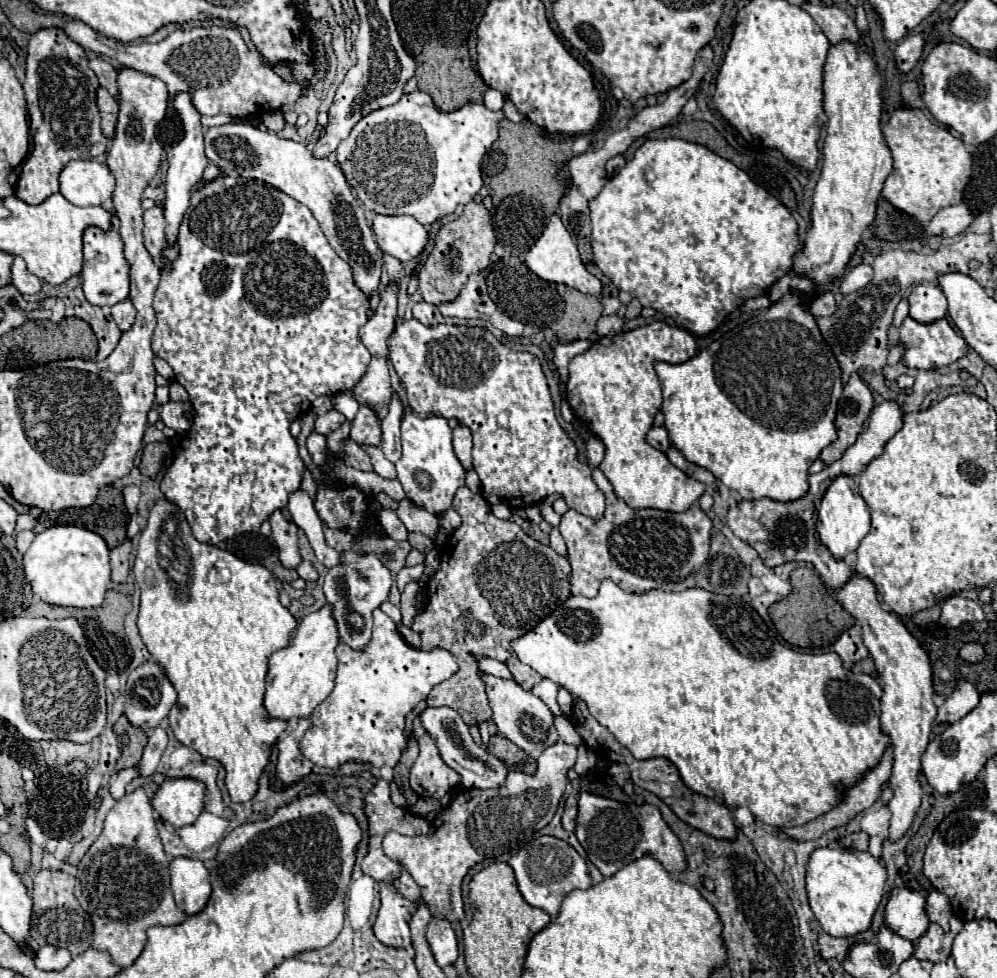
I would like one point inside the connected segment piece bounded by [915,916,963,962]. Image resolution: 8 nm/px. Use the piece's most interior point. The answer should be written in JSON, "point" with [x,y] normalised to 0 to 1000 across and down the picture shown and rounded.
{"point":[938,966]}

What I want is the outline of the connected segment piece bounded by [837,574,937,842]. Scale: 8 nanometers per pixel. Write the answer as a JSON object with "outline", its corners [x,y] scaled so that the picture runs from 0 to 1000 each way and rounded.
{"outline":[[[858,587],[840,605],[840,613],[856,632],[860,632],[864,636],[866,658],[874,667],[874,673],[876,673],[878,683],[882,687],[882,693],[886,697],[884,746],[892,753],[896,773],[898,773],[896,789],[892,796],[892,806],[896,808],[896,814],[890,820],[890,826],[894,828],[890,859],[900,861],[912,849],[912,845],[918,836],[918,830],[924,824],[924,812],[926,812],[924,802],[922,802],[924,771],[928,769],[928,765],[932,761],[934,742],[936,742],[936,736],[940,732],[940,722],[936,718],[934,679],[932,679],[928,665],[912,648],[912,644],[906,640],[906,636],[898,628],[888,626],[882,620],[880,603],[878,603],[874,593]]]}

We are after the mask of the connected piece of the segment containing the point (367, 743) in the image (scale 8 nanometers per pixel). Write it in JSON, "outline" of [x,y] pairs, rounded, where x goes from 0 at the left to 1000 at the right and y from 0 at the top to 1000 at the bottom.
{"outline":[[[376,624],[374,630],[376,630],[374,650],[364,665],[352,665],[350,661],[344,661],[344,656],[340,656],[338,661],[340,683],[338,683],[336,703],[312,730],[312,742],[302,757],[302,771],[318,783],[336,787],[342,781],[360,779],[360,781],[372,781],[376,785],[382,783],[394,785],[400,779],[408,761],[404,748],[408,728],[412,728],[422,716],[426,716],[436,699],[452,693],[458,687],[458,675],[452,667],[442,663],[436,663],[432,667],[414,663],[404,654],[404,650],[398,646],[398,640],[386,626]]]}

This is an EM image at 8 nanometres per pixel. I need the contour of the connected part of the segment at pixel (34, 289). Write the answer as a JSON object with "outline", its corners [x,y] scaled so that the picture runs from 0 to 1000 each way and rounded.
{"outline":[[[15,262],[15,268],[11,273],[11,286],[12,290],[15,290],[23,301],[39,301],[41,299],[43,288],[27,276],[21,262]]]}

